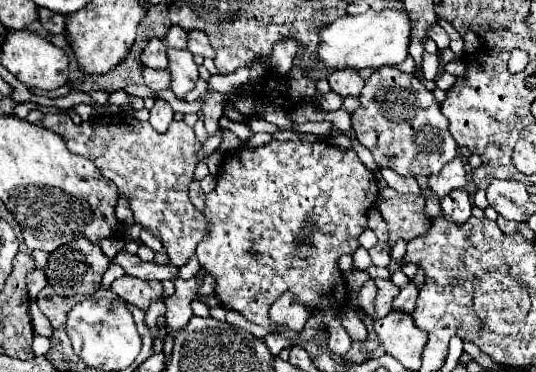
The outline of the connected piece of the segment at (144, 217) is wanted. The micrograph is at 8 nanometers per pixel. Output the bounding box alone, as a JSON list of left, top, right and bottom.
[42,111,208,265]

